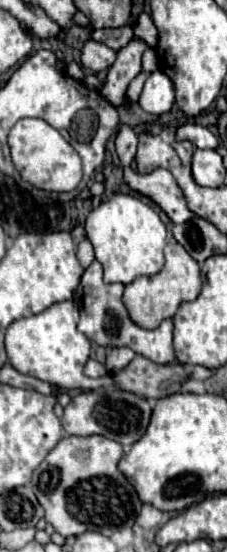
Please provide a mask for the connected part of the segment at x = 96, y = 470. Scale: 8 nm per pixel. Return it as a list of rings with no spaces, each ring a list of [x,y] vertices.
[[[97,434],[85,438],[65,436],[37,466],[29,486],[45,510],[45,520],[61,536],[77,536],[85,530],[109,536],[117,528],[129,528],[135,524],[141,500],[117,468],[123,454],[119,442]]]

